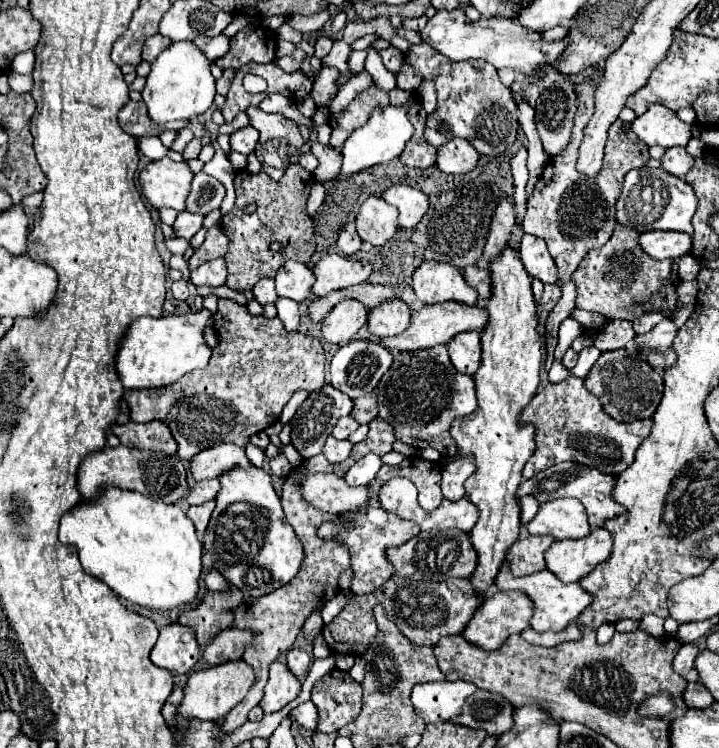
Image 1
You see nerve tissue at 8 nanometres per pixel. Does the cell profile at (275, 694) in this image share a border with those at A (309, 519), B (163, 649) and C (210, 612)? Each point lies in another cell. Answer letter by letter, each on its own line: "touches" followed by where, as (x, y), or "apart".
A: touches (266, 681)
B: apart
C: apart

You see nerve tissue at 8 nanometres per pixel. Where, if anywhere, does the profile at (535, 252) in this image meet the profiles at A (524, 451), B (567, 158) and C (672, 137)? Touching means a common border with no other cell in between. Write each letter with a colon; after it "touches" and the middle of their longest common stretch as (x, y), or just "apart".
A: touches (523, 266)
B: touches (547, 251)
C: apart

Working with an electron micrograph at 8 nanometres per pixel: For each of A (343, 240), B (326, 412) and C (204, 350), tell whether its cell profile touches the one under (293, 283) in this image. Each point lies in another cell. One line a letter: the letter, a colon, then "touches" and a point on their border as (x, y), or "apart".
A: apart
B: apart
C: apart

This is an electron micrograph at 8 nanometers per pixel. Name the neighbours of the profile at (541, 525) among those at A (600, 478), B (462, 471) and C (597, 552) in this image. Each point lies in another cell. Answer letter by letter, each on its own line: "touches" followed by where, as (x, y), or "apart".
A: touches (575, 499)
B: apart
C: touches (573, 538)

